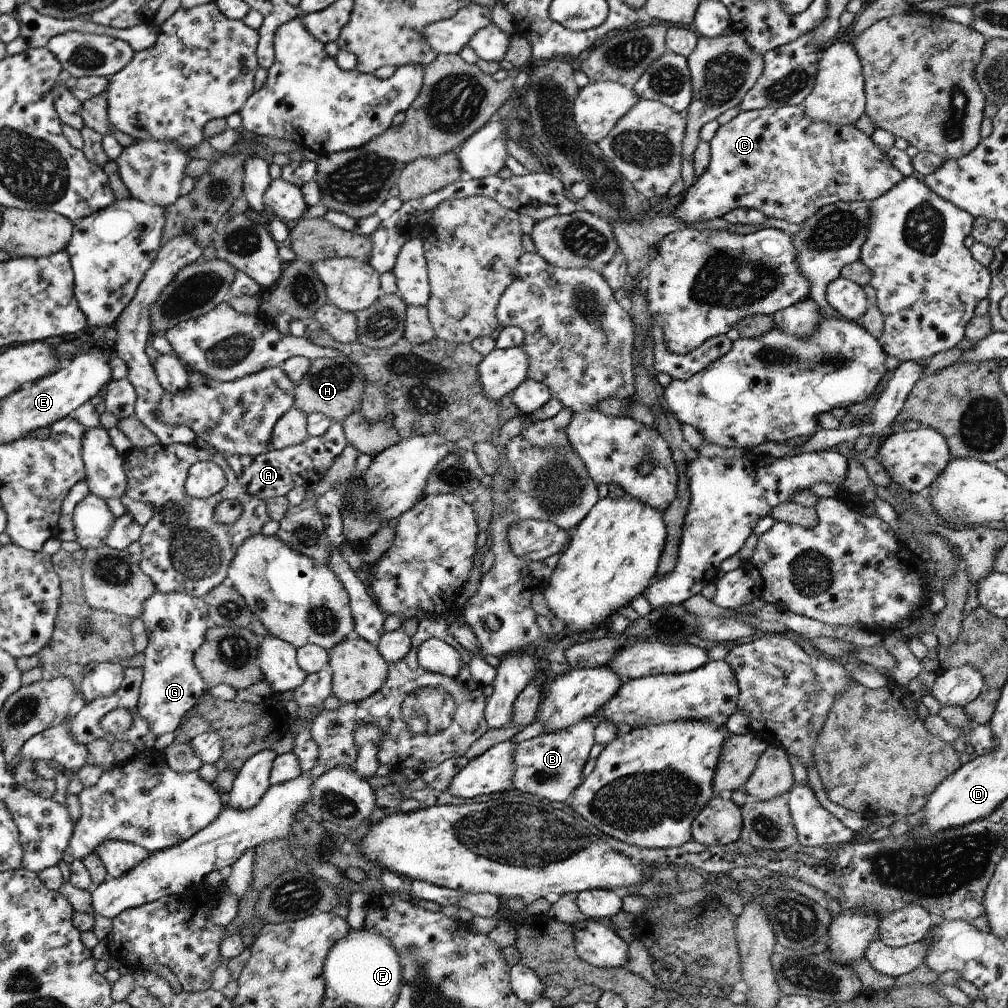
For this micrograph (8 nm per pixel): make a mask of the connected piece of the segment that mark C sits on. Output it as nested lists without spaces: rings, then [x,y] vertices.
[[[803,104],[740,111],[730,122],[719,126],[709,142],[709,149],[709,168],[685,189],[682,201],[675,209],[671,208],[669,216],[684,224],[714,220],[742,207],[760,210],[767,218],[800,224],[824,205],[833,205],[840,201],[873,201],[886,194],[905,177],[892,164],[887,153],[883,153],[871,137],[855,125],[838,126],[811,121],[804,116]]]

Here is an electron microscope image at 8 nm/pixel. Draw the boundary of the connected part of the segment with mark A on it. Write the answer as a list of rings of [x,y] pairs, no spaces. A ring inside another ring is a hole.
[[[335,421],[319,437],[308,437],[299,445],[292,445],[280,450],[259,455],[232,455],[226,457],[230,468],[237,474],[239,481],[247,486],[249,493],[258,495],[267,501],[269,498],[281,497],[294,487],[318,486],[335,458],[348,446],[344,435],[343,423]]]

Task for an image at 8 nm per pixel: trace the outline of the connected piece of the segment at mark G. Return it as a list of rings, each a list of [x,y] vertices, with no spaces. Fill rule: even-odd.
[[[157,590],[147,598],[140,617],[149,641],[143,651],[144,681],[139,694],[138,712],[157,737],[166,732],[177,733],[184,714],[194,708],[208,690],[203,675],[195,665],[194,656],[209,629],[210,610],[203,597],[186,593],[161,593]]]

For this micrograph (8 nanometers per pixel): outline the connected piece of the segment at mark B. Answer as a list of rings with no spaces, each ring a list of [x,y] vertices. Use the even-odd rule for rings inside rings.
[[[588,719],[578,725],[553,733],[542,733],[515,746],[515,776],[513,786],[520,792],[530,792],[548,801],[564,802],[582,784],[582,768],[594,744],[594,726]]]

